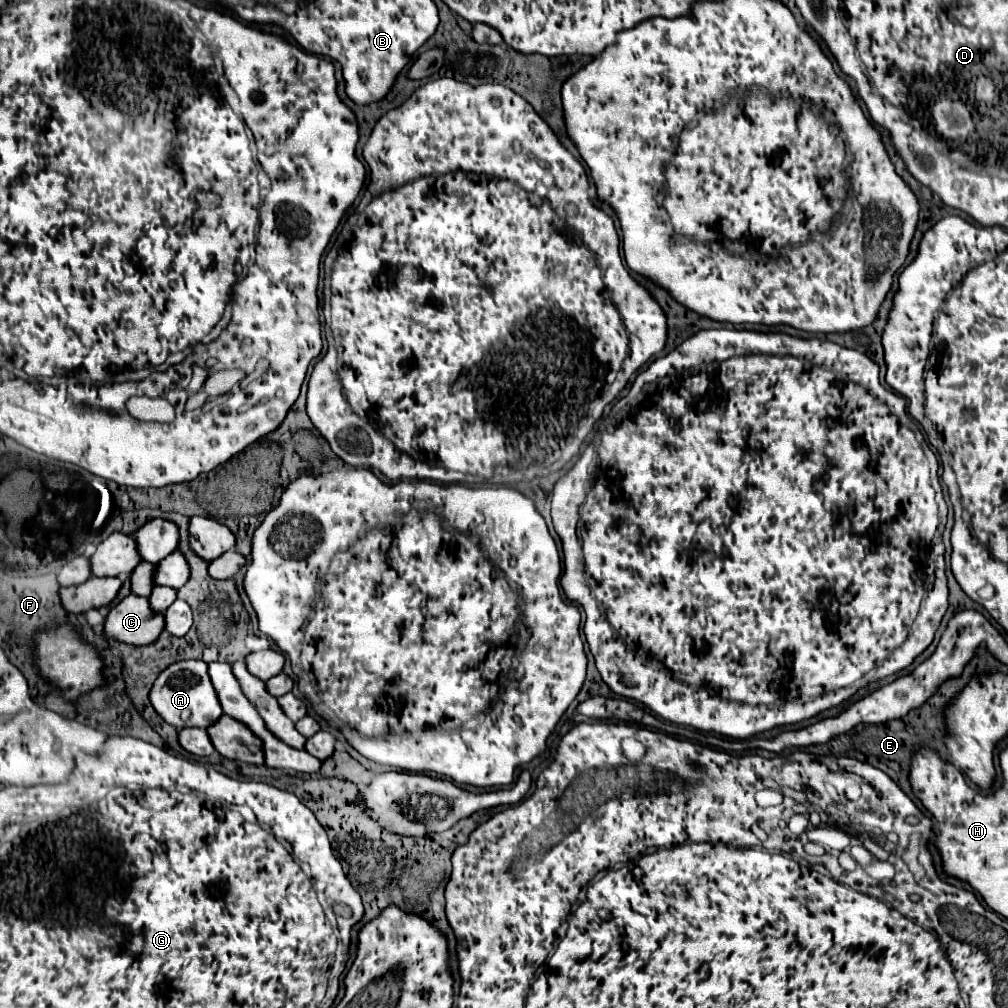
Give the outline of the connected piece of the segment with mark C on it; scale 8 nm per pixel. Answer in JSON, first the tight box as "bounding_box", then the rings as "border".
{"bounding_box":[104,595,164,645],"border":[[[128,595],[104,619],[104,637],[128,645],[148,645],[164,629],[164,615],[152,613],[146,597]]]}

